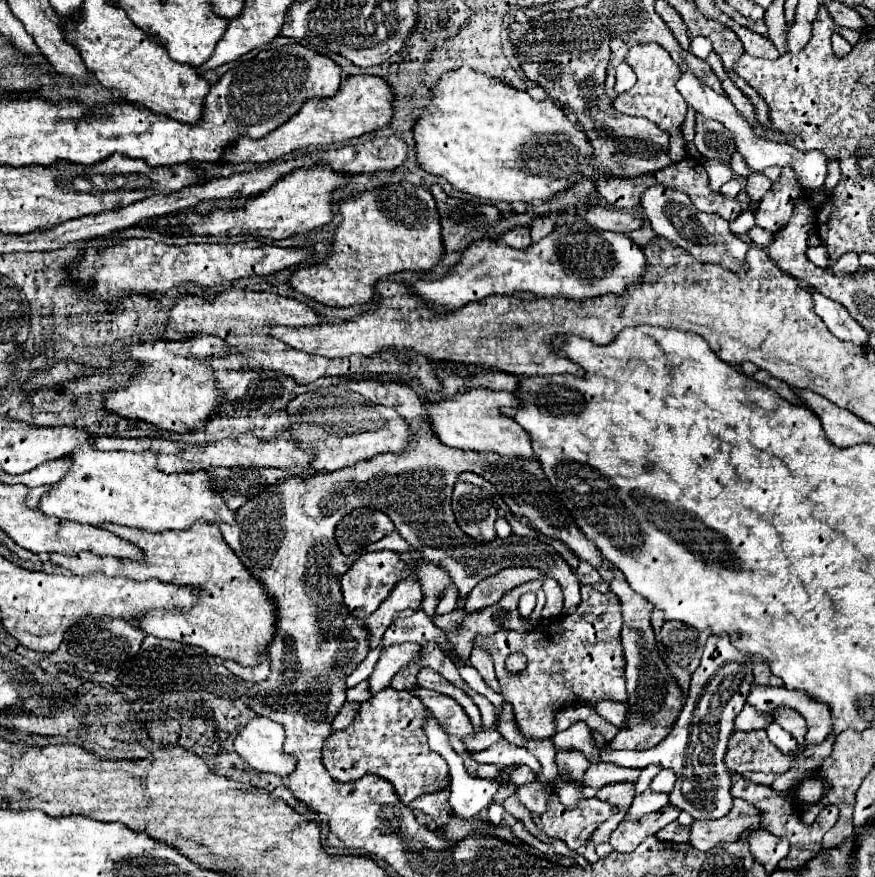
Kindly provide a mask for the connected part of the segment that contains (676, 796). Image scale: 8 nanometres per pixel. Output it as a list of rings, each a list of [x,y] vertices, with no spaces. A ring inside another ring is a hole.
[[[718,634],[710,636],[708,642],[706,642],[706,648],[704,648],[700,666],[692,674],[692,682],[690,682],[690,688],[688,688],[688,696],[686,696],[684,708],[682,708],[682,712],[680,712],[670,736],[662,744],[658,744],[656,748],[650,748],[650,750],[644,750],[644,752],[638,752],[638,750],[622,752],[622,750],[604,748],[600,752],[600,760],[612,762],[612,764],[618,764],[618,766],[626,766],[626,768],[640,768],[642,762],[656,762],[662,768],[670,768],[678,778],[674,790],[668,794],[672,806],[688,812],[694,820],[716,820],[716,818],[726,816],[726,812],[730,812],[730,808],[732,808],[732,800],[734,798],[730,794],[732,774],[724,764],[724,756],[726,756],[728,740],[730,740],[730,736],[734,732],[734,720],[740,714],[740,710],[744,708],[744,704],[746,704],[746,696],[750,694],[752,680],[754,680],[754,676],[752,676],[752,660],[750,660],[750,656],[744,654],[744,652],[738,652],[732,646],[732,642],[730,642],[730,638],[726,634],[724,636],[718,636]]]

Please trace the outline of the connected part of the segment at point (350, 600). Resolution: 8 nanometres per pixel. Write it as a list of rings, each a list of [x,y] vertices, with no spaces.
[[[390,550],[362,554],[350,566],[350,570],[340,578],[342,598],[344,598],[344,604],[346,604],[348,612],[354,614],[354,618],[366,618],[366,616],[370,616],[382,604],[382,600],[386,600],[386,596],[392,592],[392,588],[396,586],[396,582],[398,580],[406,580],[408,576],[410,576],[408,564],[404,560],[400,560],[398,554],[394,554]]]

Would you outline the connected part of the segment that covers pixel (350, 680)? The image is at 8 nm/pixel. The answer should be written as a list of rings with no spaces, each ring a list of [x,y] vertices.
[[[380,646],[374,648],[374,650],[370,650],[368,658],[366,658],[366,660],[364,660],[364,662],[346,678],[346,686],[348,686],[348,688],[354,688],[356,684],[360,684],[362,680],[366,680],[366,678],[370,676],[370,672],[372,672],[376,660],[378,660],[378,654],[380,654]]]

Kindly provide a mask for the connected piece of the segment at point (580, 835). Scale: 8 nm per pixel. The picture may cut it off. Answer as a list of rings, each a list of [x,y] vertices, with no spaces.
[[[552,790],[552,796],[550,796],[550,804],[548,804],[548,810],[540,816],[540,830],[552,838],[558,838],[562,840],[570,850],[577,850],[581,846],[584,846],[588,842],[588,838],[592,836],[592,832],[598,828],[600,822],[604,822],[606,818],[610,818],[612,814],[616,812],[616,808],[607,802],[598,801],[594,799],[582,799],[578,802],[578,806],[574,808],[568,808],[560,802],[558,796],[554,796],[554,790]]]

